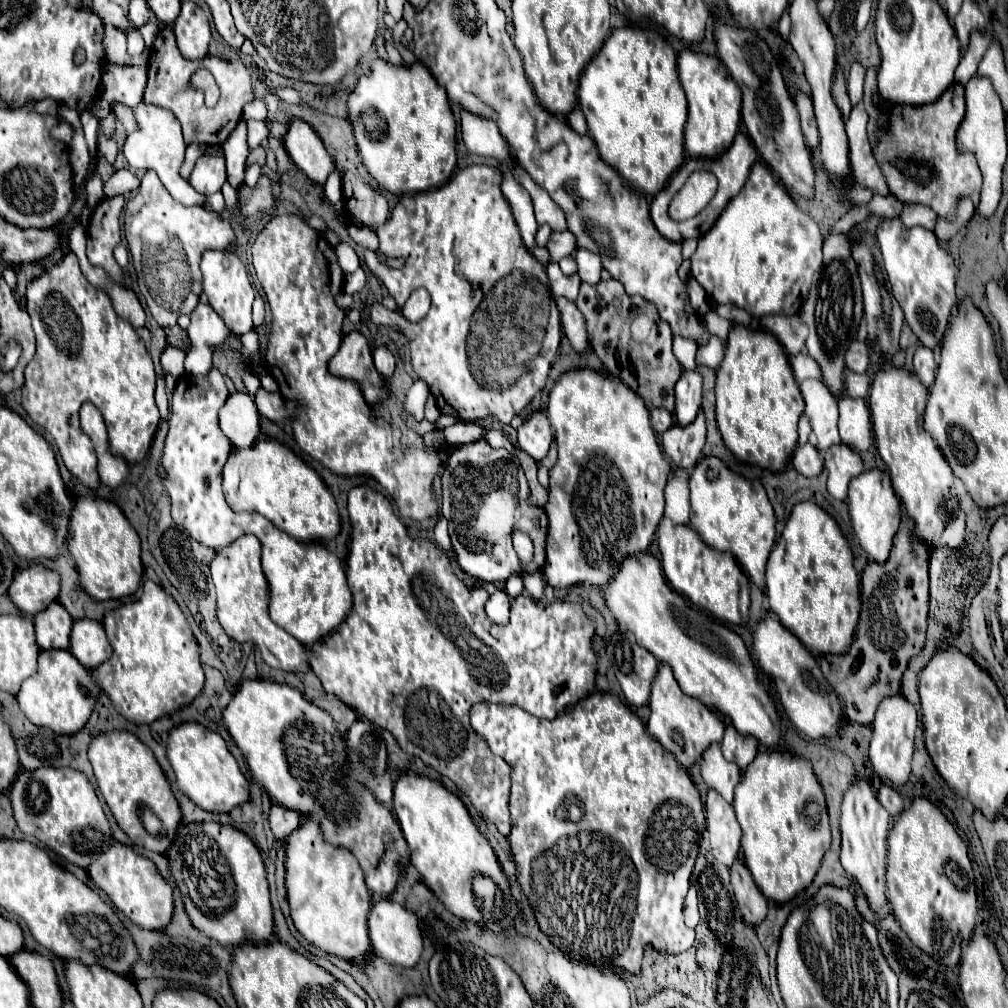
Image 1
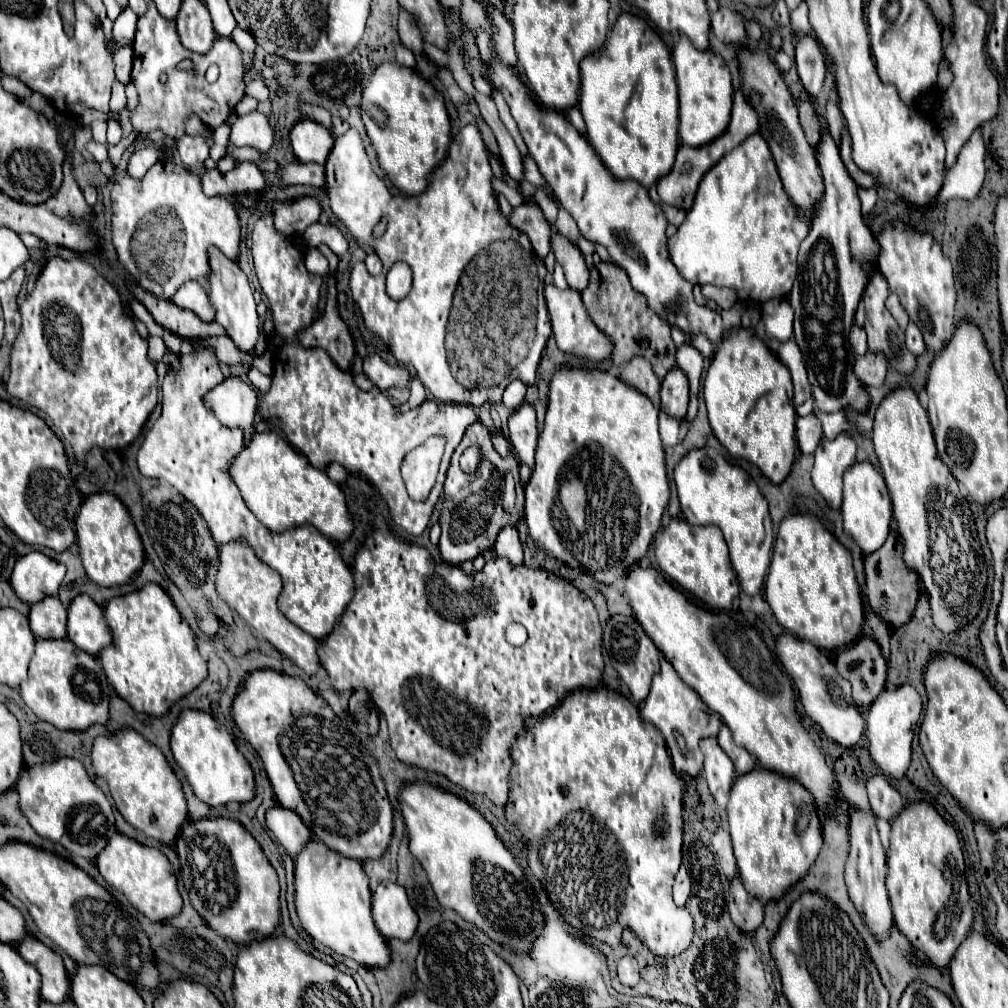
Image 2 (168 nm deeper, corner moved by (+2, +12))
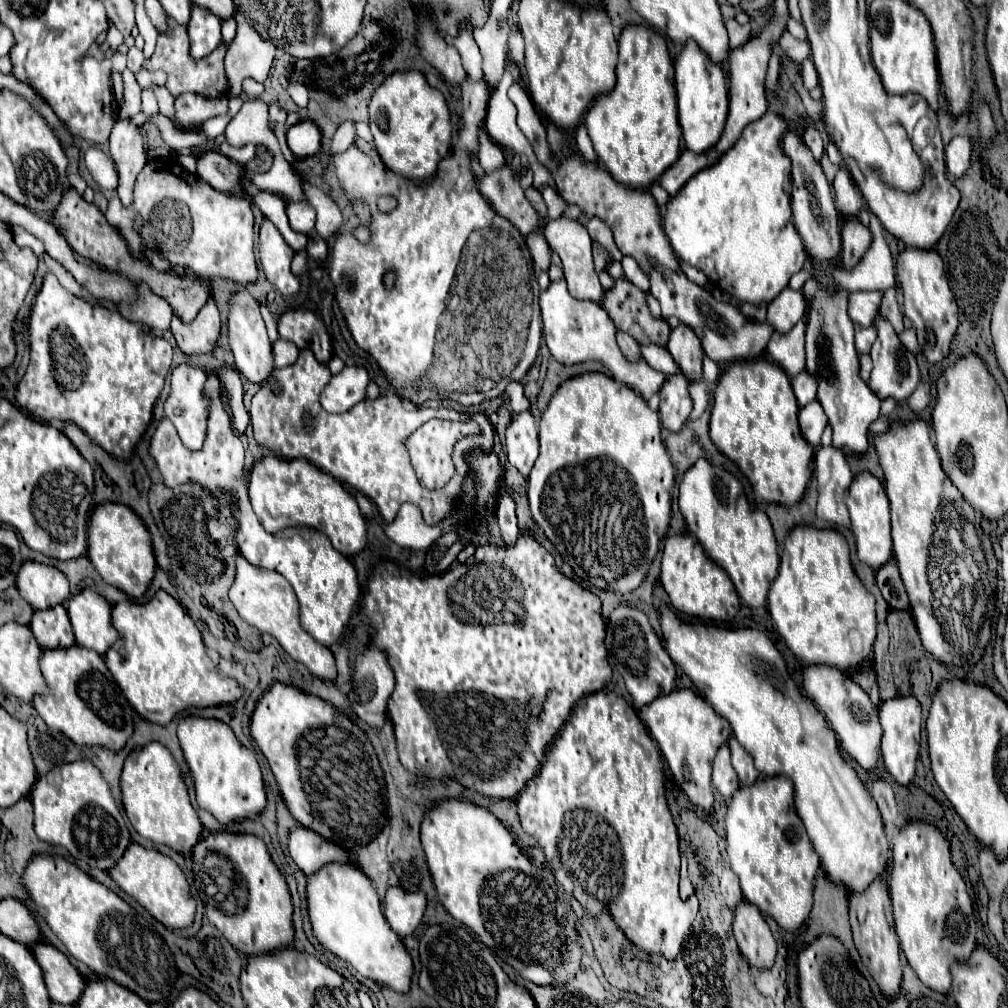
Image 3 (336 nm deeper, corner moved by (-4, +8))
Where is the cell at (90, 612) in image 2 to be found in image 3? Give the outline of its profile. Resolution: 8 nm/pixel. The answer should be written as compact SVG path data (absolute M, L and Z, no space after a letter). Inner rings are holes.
M83 590L67 602L67 614L79 646L105 654L119 634L111 624L109 602L93 590Z

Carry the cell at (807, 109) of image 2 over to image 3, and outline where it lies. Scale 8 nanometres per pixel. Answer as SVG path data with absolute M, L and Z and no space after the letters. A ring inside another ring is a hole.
M809 126L803 132L803 142L811 150L813 158L815 160L821 160L821 156L823 156L823 140L821 140L821 134L819 134L819 130L815 126Z

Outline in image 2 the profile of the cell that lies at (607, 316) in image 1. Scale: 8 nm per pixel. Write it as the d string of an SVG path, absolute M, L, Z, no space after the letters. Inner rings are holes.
M599 262L591 270L589 286L581 292L583 304L593 318L595 326L607 334L607 338L613 344L611 360L615 366L627 364L635 356L643 356L653 366L659 380L665 378L665 374L675 366L675 354L677 348L671 340L671 326L659 318L645 302L641 294L637 294L627 278L625 270L619 270L619 266L609 262Z

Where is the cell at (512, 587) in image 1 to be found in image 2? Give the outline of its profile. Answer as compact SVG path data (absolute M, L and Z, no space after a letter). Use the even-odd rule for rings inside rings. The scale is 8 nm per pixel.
M503 528L503 532L499 532L499 540L495 544L495 552L501 558L507 558L507 562L511 566L523 564L523 548L521 548L519 534L517 534L515 528Z

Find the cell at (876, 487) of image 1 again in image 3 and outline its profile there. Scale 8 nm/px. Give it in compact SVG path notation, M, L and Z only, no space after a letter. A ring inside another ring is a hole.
M861 472L849 492L845 494L845 504L851 518L851 530L857 544L857 556L863 564L877 570L879 566L887 564L891 560L891 518L889 518L889 500L885 494L883 484L869 472Z

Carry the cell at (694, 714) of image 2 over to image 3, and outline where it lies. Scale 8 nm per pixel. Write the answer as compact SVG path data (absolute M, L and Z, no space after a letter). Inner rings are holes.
M689 688L673 690L653 700L649 706L641 708L639 718L649 730L651 738L657 742L659 752L679 788L689 796L689 800L703 810L713 806L713 788L711 788L711 764L715 752L721 744L727 742L731 728L725 718L715 714L715 710Z

